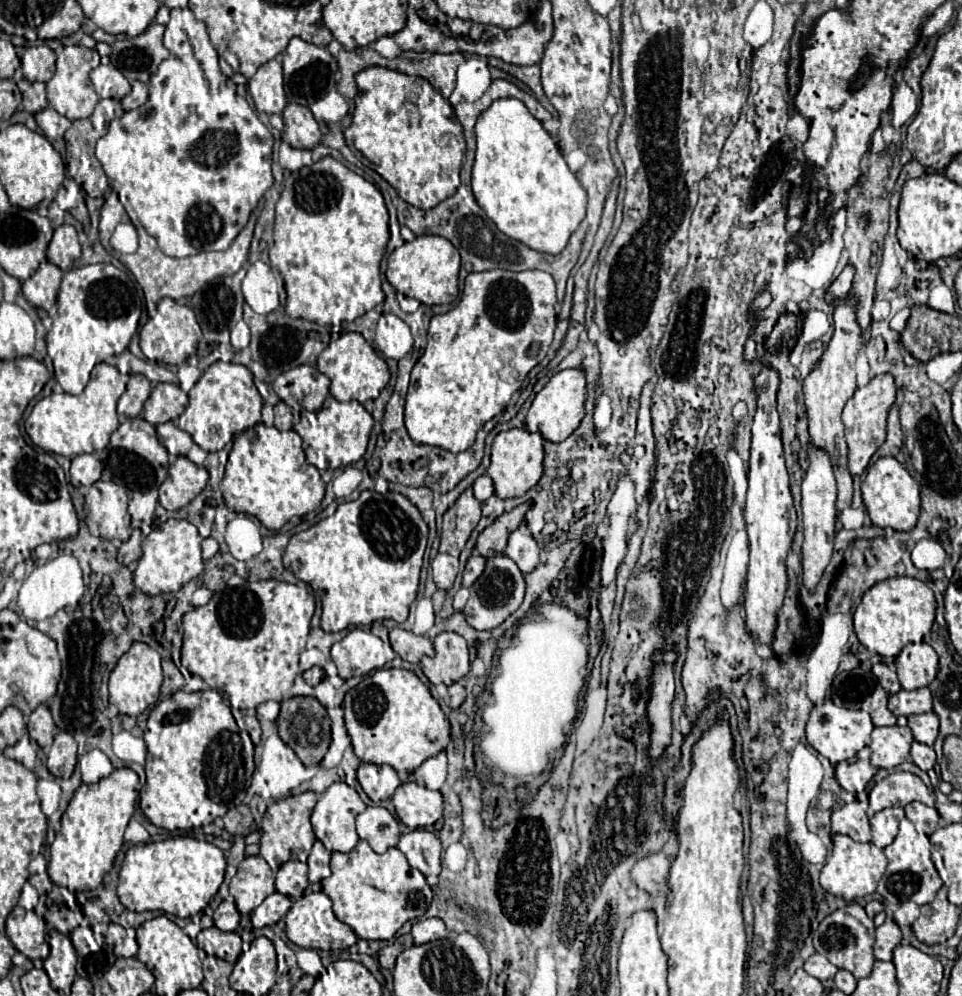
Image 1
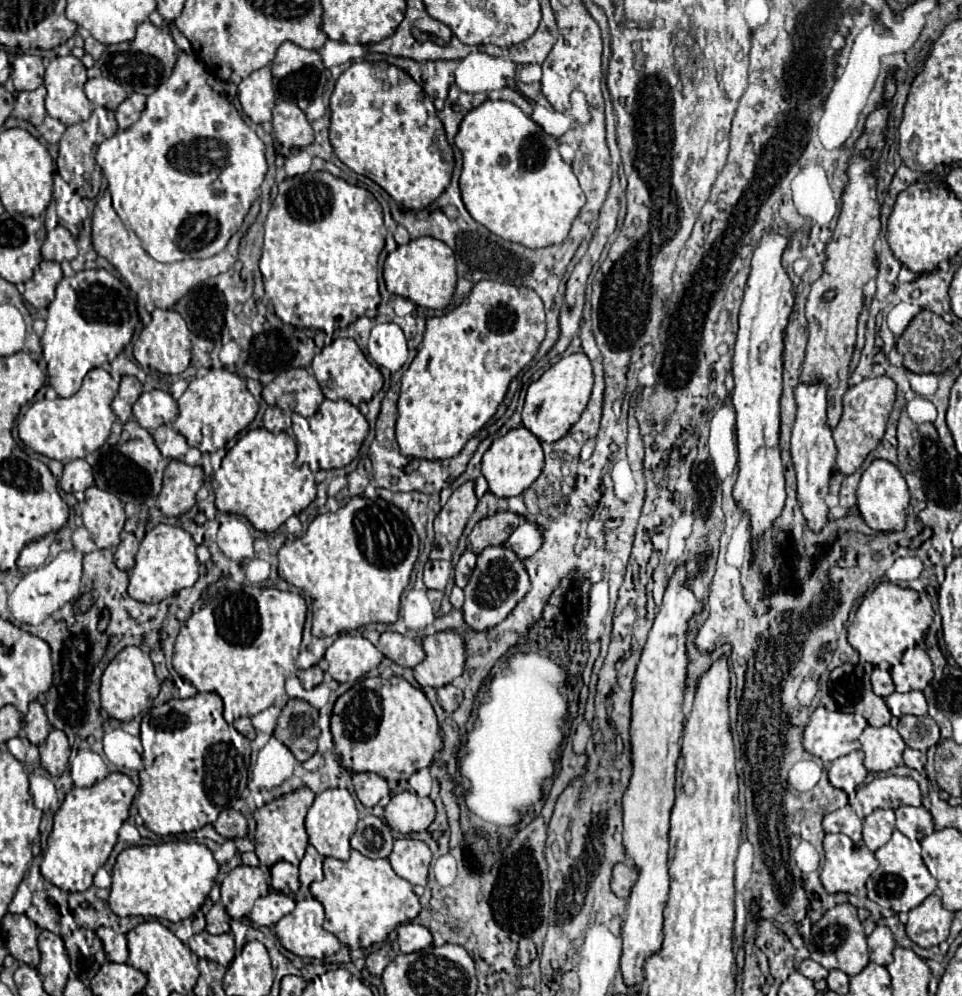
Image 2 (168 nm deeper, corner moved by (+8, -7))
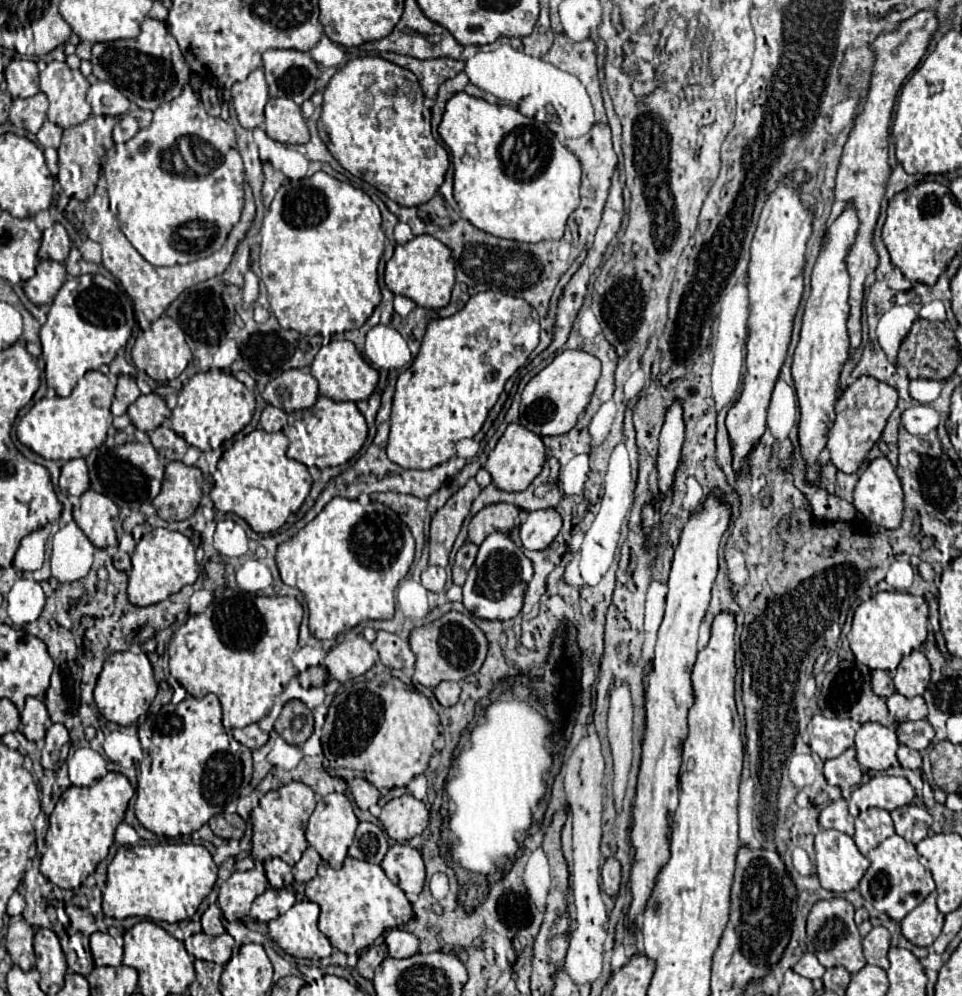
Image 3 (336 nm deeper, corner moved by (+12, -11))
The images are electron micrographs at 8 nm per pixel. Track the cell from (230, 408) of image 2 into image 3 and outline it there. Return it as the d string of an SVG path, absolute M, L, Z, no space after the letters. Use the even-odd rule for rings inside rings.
M197 372L183 384L183 390L179 392L177 406L173 408L171 422L173 430L187 440L187 444L197 446L199 450L207 452L209 446L215 450L225 440L231 440L239 430L243 430L255 410L255 396L251 390L247 390L233 374L227 372Z

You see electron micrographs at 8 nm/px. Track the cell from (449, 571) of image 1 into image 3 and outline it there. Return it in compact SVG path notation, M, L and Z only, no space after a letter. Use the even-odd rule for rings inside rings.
M429 566L429 568L425 568L423 574L421 574L421 582L423 582L423 586L429 592L439 594L445 588L445 582L447 582L445 568L441 568L441 566Z

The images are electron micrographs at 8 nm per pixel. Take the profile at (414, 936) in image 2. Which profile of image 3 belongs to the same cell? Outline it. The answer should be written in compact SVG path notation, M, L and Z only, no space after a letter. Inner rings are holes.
M391 930L385 936L385 944L391 958L409 958L419 952L419 940L407 930Z

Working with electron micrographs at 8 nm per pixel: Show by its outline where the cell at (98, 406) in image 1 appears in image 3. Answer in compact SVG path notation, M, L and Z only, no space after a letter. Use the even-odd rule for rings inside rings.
M91 370L77 382L75 390L67 398L43 398L41 402L33 404L33 408L17 424L17 438L21 444L29 446L33 452L47 460L67 462L73 458L85 458L107 438L107 430L113 420L113 394L115 384L99 370Z

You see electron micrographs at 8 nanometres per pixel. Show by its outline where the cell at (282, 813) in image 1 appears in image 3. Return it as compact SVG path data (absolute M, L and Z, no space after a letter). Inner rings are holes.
M289 782L277 790L269 790L259 800L259 806L253 808L253 812L251 812L251 822L253 822L253 852L251 852L251 856L255 860L263 860L263 862L279 856L289 866L299 862L301 854L309 846L309 842L305 838L305 826L307 826L311 812L315 810L315 804L317 804L315 792L301 782Z

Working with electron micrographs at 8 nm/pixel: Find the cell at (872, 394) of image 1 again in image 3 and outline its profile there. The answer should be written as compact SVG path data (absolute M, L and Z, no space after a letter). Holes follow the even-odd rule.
M859 376L837 400L835 412L837 418L827 436L827 450L831 452L831 462L841 472L857 472L863 460L867 458L873 444L879 440L887 418L897 406L897 392L885 382L879 382L873 376Z

